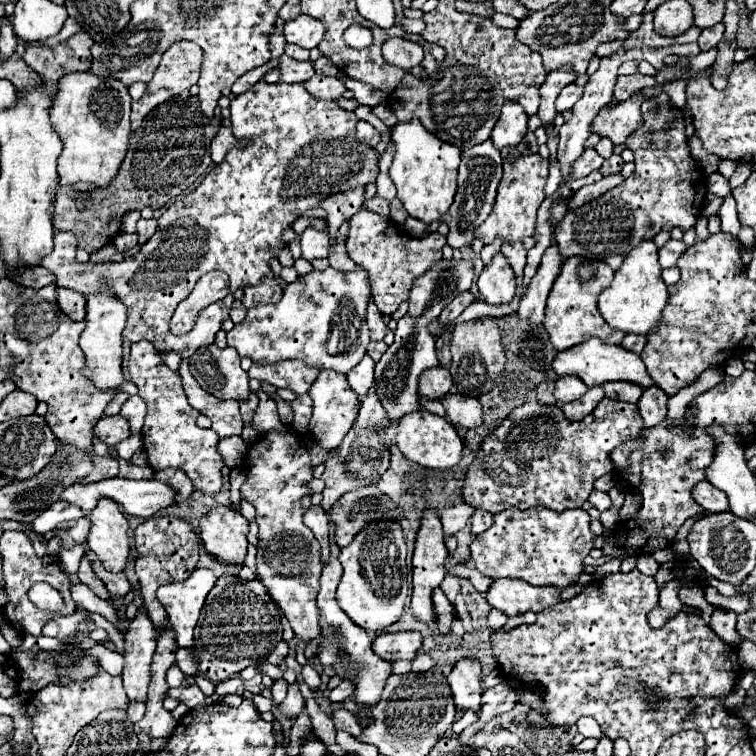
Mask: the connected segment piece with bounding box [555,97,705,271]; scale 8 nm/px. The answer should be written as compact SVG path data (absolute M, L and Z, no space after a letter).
M653 97L643 101L641 115L643 125L625 141L625 147L635 155L633 175L599 199L567 211L563 221L557 223L555 241L565 259L599 259L617 271L633 247L653 239L659 231L671 231L673 227L687 231L695 227L705 199L705 175L699 173L699 163L689 153L685 115L671 103L671 97Z

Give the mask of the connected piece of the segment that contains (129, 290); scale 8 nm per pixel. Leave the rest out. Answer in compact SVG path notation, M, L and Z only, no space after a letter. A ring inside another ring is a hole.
M257 81L243 95L231 101L231 121L235 139L247 137L251 139L251 143L245 149L229 149L223 163L211 167L211 171L195 191L171 203L159 219L157 233L151 237L151 241L147 241L147 245L141 247L141 253L125 257L121 263L77 263L77 245L73 243L73 233L55 231L53 253L39 261L41 267L49 269L55 275L57 287L73 289L77 293L83 293L85 297L101 293L107 283L111 295L115 295L127 307L129 319L123 337L133 343L145 339L153 343L159 353L175 351L181 355L181 359L191 357L199 347L207 347L215 341L215 335L221 329L221 321L229 317L233 291L245 285L257 285L265 277L265 273L269 273L269 259L273 255L279 255L279 249L283 249L281 233L291 227L297 217L301 217L311 207L319 207L319 201L323 201L323 197L329 197L339 189L365 187L367 183L375 183L379 175L379 153L369 145L357 143L355 139L355 125L359 121L355 113L341 109L335 101L311 97L303 89L303 83L273 85L267 81ZM213 269L225 271L229 275L231 293L225 299L203 309L189 333L179 337L171 335L169 321L177 305L193 291L195 283Z

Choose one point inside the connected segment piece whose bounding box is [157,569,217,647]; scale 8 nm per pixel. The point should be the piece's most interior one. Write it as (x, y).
(183, 601)

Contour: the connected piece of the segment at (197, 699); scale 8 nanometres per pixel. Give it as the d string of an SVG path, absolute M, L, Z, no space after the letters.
M187 685L187 687L177 687L177 689L169 689L167 693L169 697L185 703L189 709L193 709L195 705L205 705L205 703L213 703L211 697L205 697L203 691L197 685Z

